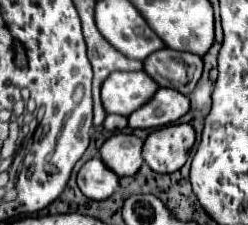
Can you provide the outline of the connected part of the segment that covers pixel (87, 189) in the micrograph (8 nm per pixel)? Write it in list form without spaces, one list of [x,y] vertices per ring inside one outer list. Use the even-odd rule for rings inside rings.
[[[89,159],[77,173],[81,193],[91,201],[105,201],[119,189],[119,177],[99,159]]]

